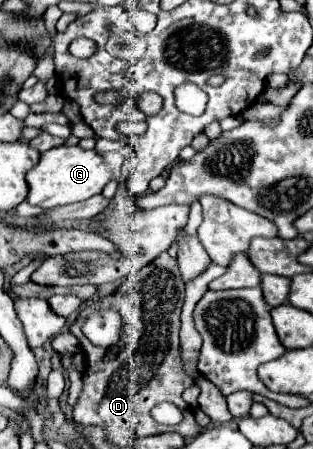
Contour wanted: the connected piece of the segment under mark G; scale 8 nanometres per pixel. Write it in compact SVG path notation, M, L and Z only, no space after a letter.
M60 146L40 154L40 162L26 174L28 182L28 202L40 208L56 208L74 202L88 200L94 194L100 194L110 182L112 172L104 164L102 156L94 150L84 150L80 146Z

